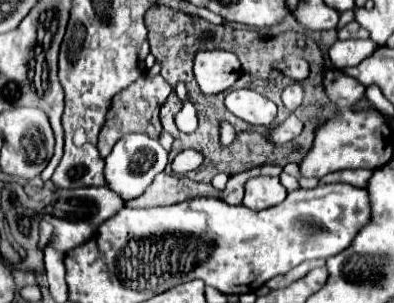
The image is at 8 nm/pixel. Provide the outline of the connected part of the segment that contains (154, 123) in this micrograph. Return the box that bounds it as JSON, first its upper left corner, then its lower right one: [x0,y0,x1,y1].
[99,73,173,159]

